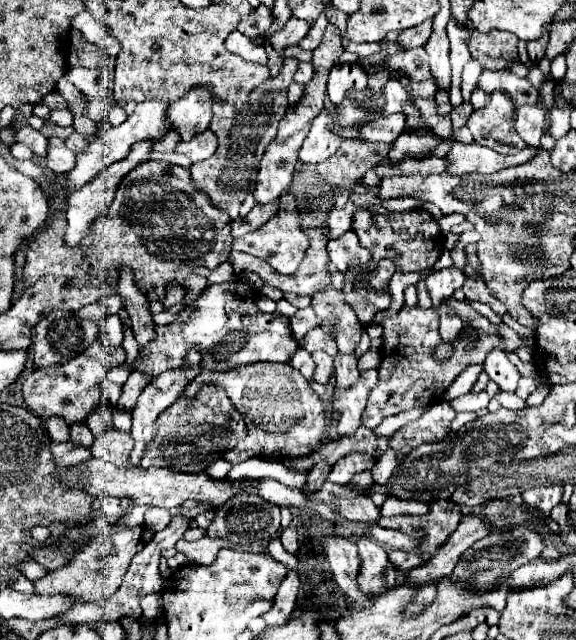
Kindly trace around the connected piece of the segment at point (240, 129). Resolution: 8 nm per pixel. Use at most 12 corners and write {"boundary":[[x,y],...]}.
{"boundary":[[297,60],[253,90],[235,118],[211,120],[213,158],[195,188],[239,216],[253,174],[287,110]]}

